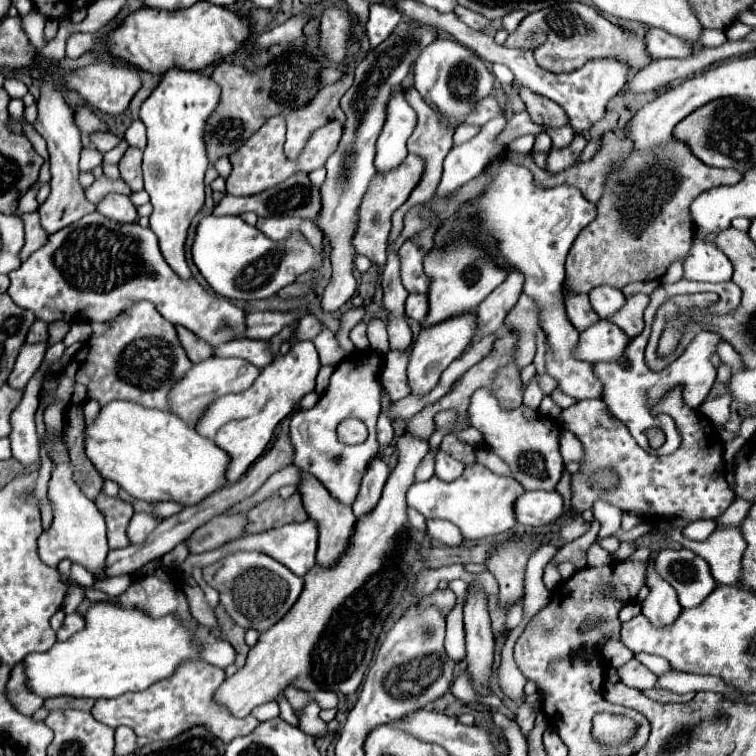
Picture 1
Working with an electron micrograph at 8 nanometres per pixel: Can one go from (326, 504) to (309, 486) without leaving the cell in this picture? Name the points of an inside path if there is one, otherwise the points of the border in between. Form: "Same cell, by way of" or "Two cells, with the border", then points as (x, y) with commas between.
Same cell, by way of (317, 495)

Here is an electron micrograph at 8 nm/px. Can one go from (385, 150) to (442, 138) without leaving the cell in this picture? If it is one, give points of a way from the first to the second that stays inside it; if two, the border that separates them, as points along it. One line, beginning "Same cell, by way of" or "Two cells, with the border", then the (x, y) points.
Two cells, with the border (404, 91), (409, 106), (413, 107), (417, 115), (414, 132), (410, 135), (407, 142), (409, 154)

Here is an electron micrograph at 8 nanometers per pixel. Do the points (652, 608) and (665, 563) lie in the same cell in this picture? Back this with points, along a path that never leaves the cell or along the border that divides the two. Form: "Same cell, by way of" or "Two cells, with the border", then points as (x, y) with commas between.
Two cells, with the border (654, 560), (657, 574), (677, 590), (677, 598), (683, 609)

